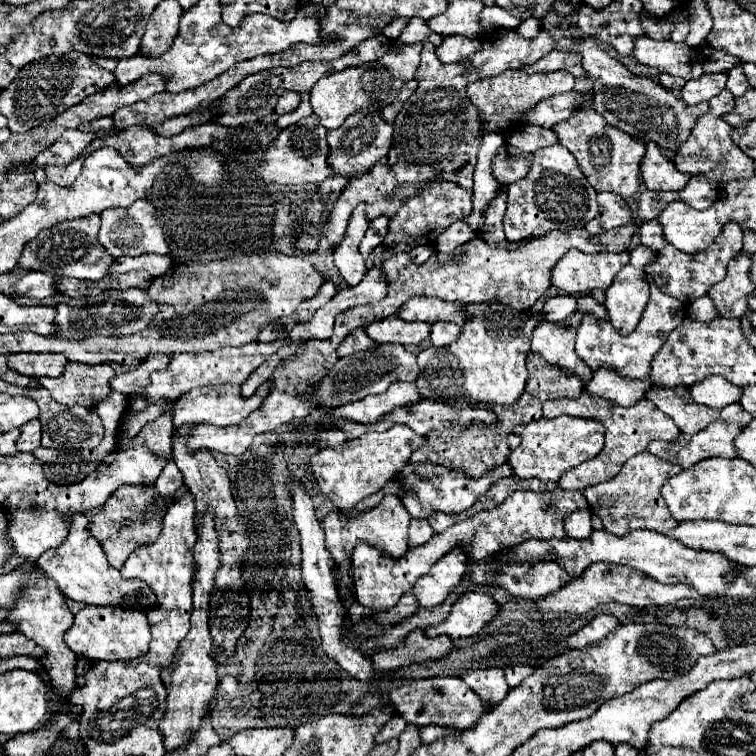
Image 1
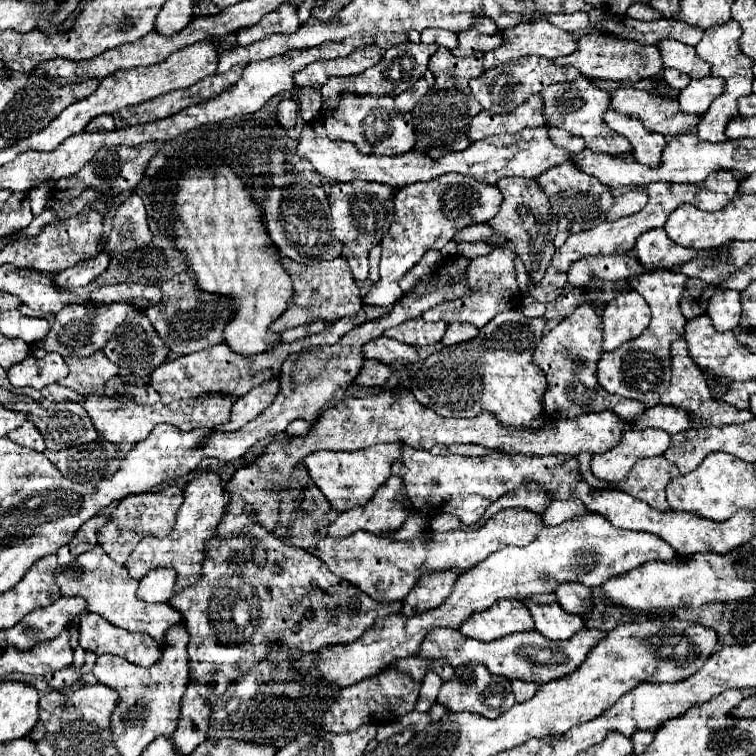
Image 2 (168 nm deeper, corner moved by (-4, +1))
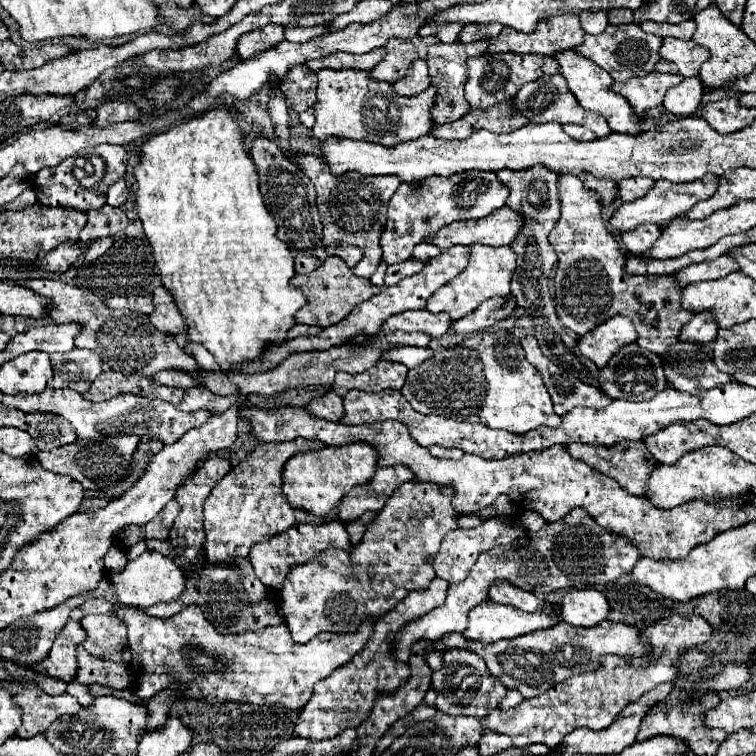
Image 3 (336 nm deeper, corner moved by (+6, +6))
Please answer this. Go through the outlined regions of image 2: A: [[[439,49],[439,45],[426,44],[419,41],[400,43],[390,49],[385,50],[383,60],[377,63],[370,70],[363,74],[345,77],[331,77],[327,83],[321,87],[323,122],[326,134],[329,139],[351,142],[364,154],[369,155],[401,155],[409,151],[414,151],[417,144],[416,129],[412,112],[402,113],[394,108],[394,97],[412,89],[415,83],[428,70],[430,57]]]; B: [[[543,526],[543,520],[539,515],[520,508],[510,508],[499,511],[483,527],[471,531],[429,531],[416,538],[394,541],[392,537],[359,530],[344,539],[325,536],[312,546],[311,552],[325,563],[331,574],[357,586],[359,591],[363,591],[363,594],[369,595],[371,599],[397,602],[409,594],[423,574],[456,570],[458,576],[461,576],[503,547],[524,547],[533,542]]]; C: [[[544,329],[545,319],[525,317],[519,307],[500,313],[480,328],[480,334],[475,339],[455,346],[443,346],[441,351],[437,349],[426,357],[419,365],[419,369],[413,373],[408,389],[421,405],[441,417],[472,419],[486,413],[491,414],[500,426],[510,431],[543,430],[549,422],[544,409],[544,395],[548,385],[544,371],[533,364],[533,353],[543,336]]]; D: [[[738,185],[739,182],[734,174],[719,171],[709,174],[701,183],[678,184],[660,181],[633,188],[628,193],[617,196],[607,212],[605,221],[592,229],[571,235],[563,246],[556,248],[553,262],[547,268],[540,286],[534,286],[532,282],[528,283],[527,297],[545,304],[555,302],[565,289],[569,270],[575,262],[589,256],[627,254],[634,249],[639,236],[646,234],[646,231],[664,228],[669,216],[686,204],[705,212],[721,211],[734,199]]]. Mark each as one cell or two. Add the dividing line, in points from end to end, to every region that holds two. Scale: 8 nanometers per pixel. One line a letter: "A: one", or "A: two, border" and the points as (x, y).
A: two, border (393, 97), (390, 94), (356, 94), (350, 91), (343, 91), (333, 112), (323, 117)
B: one
C: one
D: two, border (646, 186), (645, 190), (648, 201), (638, 211), (613, 220), (606, 220)

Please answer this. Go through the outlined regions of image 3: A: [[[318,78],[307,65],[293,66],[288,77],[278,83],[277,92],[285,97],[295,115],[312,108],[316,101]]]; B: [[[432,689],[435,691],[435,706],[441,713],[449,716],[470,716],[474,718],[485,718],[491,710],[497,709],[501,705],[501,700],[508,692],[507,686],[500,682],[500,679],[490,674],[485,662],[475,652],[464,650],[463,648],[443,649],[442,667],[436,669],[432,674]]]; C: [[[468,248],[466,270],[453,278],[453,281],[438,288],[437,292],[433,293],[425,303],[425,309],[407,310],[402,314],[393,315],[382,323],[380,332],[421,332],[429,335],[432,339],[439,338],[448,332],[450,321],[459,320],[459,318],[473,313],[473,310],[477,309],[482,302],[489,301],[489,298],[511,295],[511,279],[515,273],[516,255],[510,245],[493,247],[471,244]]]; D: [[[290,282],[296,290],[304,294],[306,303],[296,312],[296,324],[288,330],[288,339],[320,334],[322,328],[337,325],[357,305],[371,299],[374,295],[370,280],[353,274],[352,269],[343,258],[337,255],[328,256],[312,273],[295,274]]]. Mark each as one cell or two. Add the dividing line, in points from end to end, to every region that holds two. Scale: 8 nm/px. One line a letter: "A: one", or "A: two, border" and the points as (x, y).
A: one
B: one
C: two, border (424, 309), (433, 313), (445, 312), (452, 319)
D: two, border (296, 323), (314, 324), (321, 329)

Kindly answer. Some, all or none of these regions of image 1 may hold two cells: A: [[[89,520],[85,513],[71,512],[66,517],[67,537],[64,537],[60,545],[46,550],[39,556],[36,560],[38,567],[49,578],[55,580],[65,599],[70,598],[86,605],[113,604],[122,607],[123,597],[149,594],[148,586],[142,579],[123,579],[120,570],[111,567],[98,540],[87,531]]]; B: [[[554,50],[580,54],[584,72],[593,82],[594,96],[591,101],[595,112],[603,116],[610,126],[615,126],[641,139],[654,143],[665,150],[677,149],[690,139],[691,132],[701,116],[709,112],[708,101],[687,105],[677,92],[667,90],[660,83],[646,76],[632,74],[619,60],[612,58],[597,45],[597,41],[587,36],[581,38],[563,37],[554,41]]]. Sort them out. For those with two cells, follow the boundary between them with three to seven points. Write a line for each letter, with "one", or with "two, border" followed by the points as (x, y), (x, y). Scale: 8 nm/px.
A: one
B: one

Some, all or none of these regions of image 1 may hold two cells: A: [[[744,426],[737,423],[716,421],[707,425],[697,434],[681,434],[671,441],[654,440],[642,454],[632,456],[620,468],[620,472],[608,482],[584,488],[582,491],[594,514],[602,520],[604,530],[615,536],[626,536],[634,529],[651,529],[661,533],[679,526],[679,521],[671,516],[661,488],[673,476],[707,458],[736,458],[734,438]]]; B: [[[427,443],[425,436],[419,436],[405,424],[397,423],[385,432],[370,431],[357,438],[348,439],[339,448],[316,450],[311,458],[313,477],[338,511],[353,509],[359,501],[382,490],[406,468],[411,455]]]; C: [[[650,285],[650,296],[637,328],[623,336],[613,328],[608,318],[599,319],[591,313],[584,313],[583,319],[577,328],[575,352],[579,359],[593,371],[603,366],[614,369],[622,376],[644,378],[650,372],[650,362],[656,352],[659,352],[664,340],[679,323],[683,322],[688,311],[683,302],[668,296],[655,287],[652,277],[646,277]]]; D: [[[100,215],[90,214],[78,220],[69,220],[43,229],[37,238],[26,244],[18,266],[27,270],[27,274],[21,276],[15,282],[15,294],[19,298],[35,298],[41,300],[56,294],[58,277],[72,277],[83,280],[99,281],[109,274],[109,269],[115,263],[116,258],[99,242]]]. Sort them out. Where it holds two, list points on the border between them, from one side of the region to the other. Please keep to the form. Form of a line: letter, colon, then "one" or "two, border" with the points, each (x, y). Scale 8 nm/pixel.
A: two, border (645, 451), (660, 459), (676, 463), (683, 469)
B: one
C: one
D: two, border (28, 271), (38, 270), (57, 277)

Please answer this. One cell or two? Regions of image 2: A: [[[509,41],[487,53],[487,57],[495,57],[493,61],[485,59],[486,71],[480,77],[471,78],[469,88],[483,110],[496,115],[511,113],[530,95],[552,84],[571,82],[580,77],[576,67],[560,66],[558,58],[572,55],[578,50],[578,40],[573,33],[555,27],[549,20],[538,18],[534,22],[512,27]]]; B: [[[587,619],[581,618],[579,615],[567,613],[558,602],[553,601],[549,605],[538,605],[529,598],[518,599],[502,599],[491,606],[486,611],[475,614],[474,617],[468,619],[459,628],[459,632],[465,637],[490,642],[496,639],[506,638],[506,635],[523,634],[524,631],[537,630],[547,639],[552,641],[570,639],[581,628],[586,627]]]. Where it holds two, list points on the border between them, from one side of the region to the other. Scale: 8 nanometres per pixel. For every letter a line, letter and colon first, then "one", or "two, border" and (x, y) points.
A: two, border (556, 61), (540, 54), (529, 54), (504, 62), (500, 61), (486, 68)
B: two, border (522, 599), (532, 616), (535, 629)

